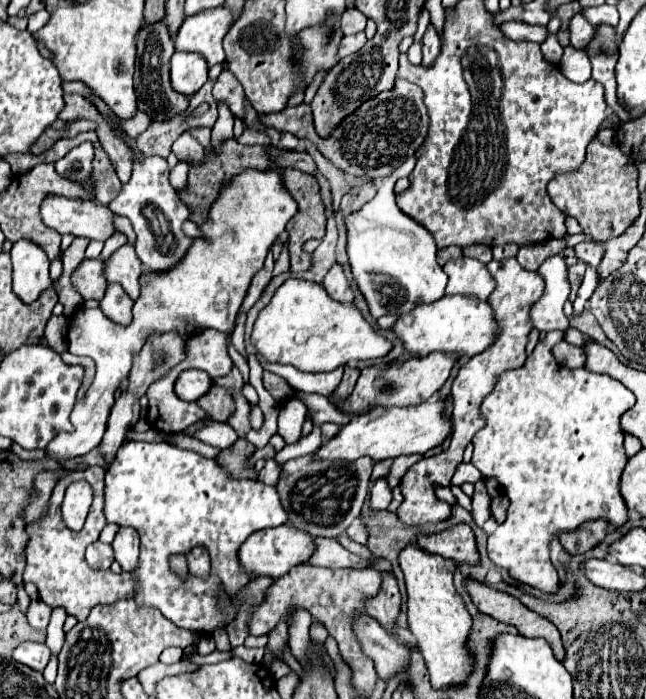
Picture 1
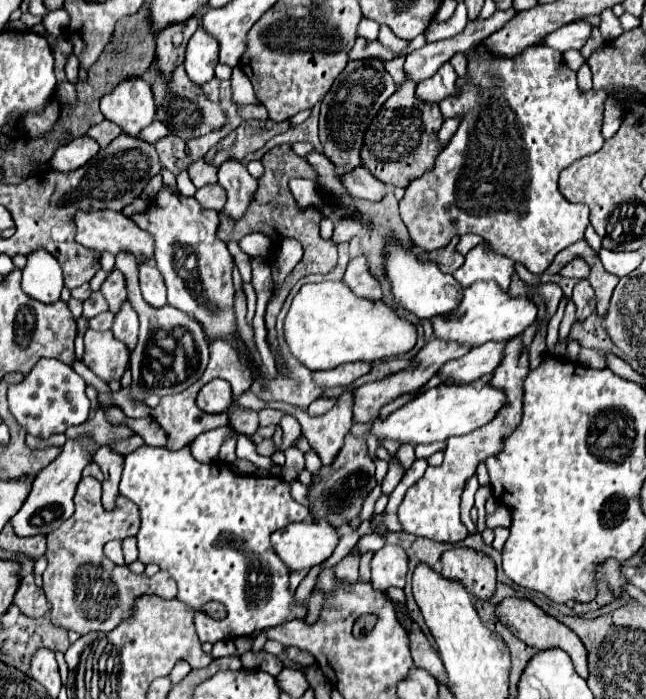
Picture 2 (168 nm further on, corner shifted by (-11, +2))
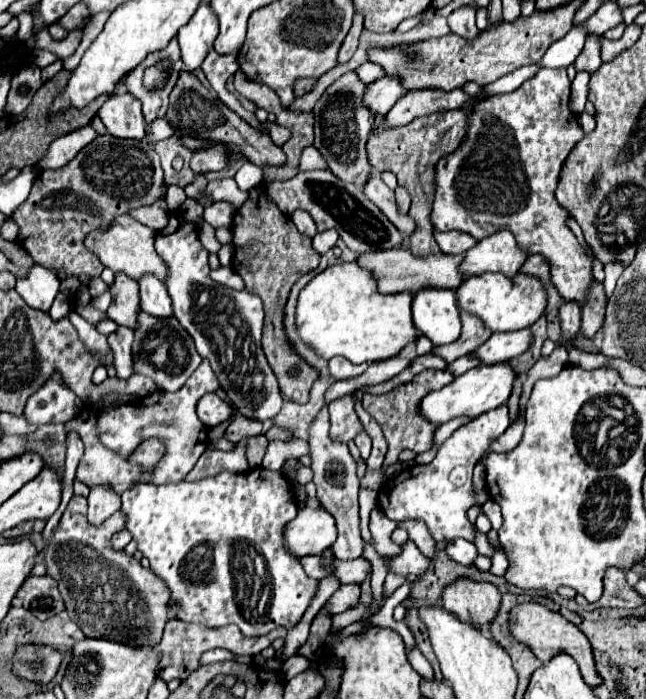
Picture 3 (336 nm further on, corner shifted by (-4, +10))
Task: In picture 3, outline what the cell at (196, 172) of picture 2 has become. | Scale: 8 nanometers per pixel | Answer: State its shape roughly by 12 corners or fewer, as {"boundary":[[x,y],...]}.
{"boundary":[[195,174],[185,187],[187,197],[204,208],[213,203],[204,193],[207,176]]}

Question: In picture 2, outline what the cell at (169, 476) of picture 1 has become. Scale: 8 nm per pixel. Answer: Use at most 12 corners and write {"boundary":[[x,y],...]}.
{"boundary":[[190,448],[126,456],[138,550],[200,642],[308,614],[270,534],[310,512]]}

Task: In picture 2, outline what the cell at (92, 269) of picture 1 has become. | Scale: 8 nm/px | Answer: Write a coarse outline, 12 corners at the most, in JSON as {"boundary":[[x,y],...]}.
{"boundary":[[112,270],[102,286],[110,312],[128,300],[120,270]]}

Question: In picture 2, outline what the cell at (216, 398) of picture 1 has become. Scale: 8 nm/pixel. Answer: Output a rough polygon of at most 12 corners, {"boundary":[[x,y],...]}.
{"boundary":[[236,410],[232,426],[250,438],[258,430],[258,414]]}

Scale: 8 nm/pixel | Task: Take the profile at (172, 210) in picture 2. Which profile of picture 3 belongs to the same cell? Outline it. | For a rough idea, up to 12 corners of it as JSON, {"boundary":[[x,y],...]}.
{"boundary":[[171,212],[155,248],[173,314],[235,410],[283,398],[261,350],[263,304],[209,278],[199,224]]}

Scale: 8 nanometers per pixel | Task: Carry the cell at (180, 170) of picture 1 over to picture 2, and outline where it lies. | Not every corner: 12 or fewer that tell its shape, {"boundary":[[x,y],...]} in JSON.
{"boundary":[[220,184],[202,186],[194,196],[202,208],[220,212],[226,192]]}

